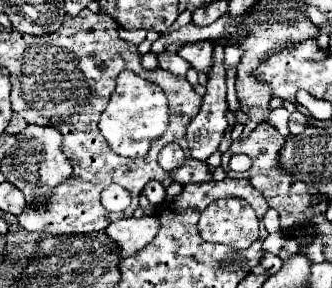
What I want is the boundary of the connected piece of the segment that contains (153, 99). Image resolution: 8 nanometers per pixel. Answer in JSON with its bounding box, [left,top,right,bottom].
[98,71,168,157]

